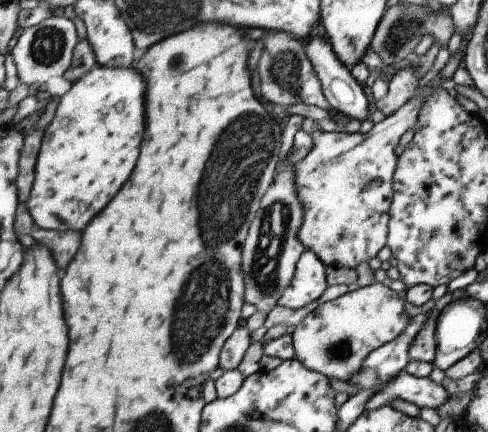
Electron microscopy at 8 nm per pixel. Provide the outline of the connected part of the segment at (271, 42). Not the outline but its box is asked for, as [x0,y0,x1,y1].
[258,32,336,116]

